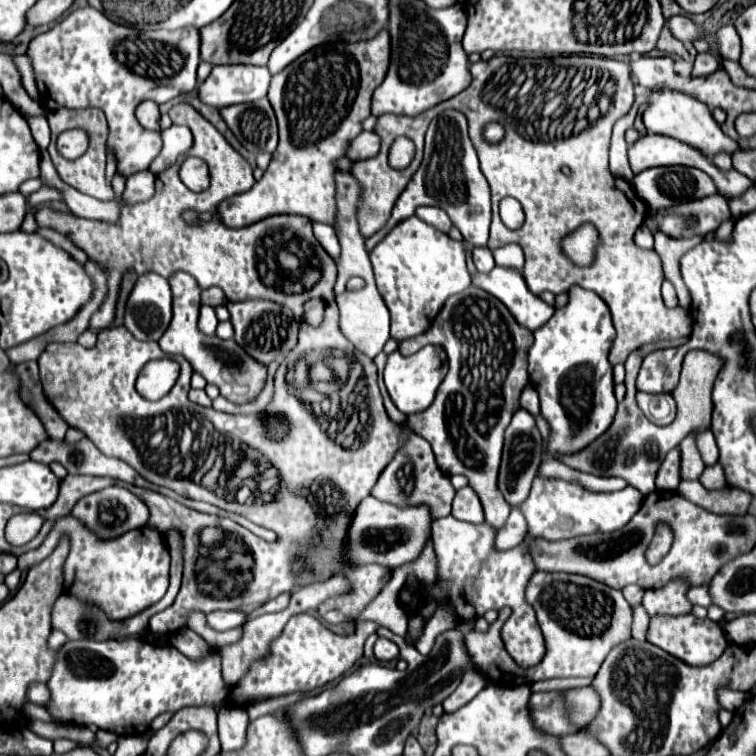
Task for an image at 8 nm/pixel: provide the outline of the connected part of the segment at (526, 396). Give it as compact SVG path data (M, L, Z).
M533 386L523 388L519 402L521 402L521 408L525 408L529 414L533 414L533 416L539 414L539 396L537 396L537 390Z

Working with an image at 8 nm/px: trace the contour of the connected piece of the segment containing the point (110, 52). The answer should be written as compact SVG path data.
M85 6L73 10L67 18L55 24L45 34L35 36L29 42L27 58L31 60L35 80L39 86L39 104L45 102L45 108L99 108L105 112L109 136L107 150L113 152L117 172L125 178L131 174L143 172L149 168L153 158L161 152L161 134L153 130L145 130L137 118L135 108L143 100L167 102L177 98L179 94L187 94L197 86L197 64L199 64L199 30L197 28L179 28L179 30L135 30L129 26L121 26L103 16L103 12Z

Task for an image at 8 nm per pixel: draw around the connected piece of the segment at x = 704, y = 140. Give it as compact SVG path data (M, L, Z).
M663 90L661 94L657 94L657 98L649 104L649 108L645 110L643 114L643 122L647 126L647 132L651 134L663 134L663 136L669 136L669 138L675 138L683 144L689 144L697 150L701 150L709 160L719 154L719 152L727 152L727 154L733 154L739 144L735 140L731 140L723 130L721 126L713 120L711 116L711 110L699 102L697 98L693 96L685 96L681 92L673 92L673 90Z

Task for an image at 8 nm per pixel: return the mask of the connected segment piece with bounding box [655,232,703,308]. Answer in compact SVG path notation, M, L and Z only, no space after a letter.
M655 232L655 250L663 260L665 278L673 282L673 286L675 286L675 290L679 294L679 305L684 308L690 308L691 297L687 292L687 286L685 286L683 278L681 278L679 260L687 250L697 246L701 240L703 240L701 236L693 236L693 240L673 240L673 238L665 236L663 232Z

